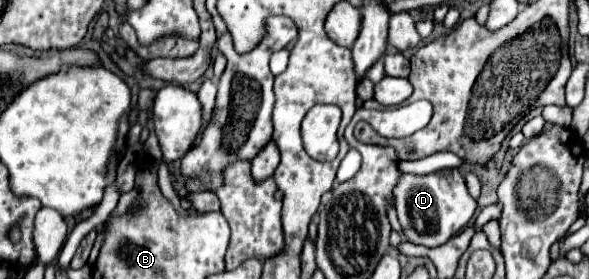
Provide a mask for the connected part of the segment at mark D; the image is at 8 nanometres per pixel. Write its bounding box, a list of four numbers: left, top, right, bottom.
[397,170,477,248]

